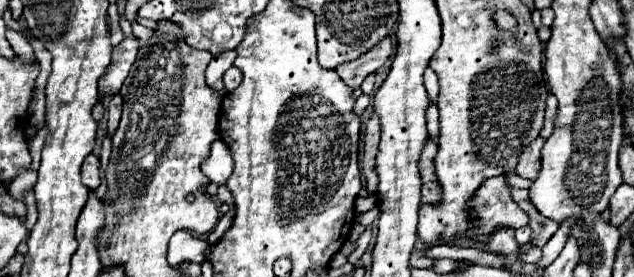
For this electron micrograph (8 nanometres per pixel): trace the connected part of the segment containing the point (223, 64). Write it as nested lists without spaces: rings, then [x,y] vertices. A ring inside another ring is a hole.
[[[228,50],[224,54],[218,54],[212,58],[212,62],[208,64],[208,70],[206,70],[206,82],[212,90],[216,90],[220,94],[220,98],[224,98],[226,94],[226,88],[224,88],[224,82],[222,82],[222,76],[224,72],[234,64],[236,60],[236,50]]]

